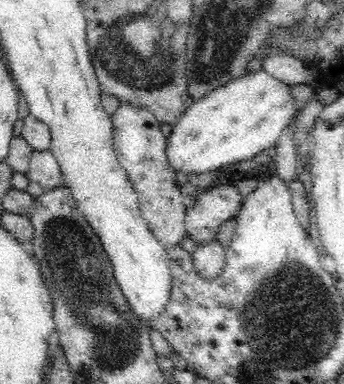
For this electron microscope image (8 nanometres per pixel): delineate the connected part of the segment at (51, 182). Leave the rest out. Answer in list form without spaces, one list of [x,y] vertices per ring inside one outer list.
[[[50,150],[34,151],[30,158],[27,176],[30,181],[39,183],[46,190],[52,190],[64,184],[59,162]]]

